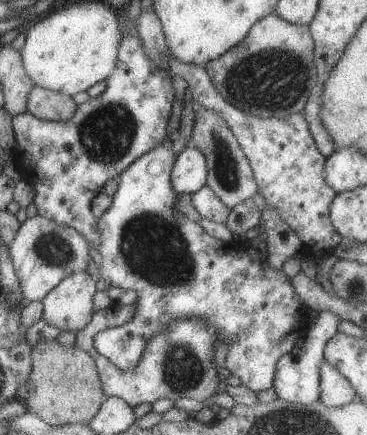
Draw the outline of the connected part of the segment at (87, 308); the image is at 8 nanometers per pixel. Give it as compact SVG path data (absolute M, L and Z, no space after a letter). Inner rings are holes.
M76 271L68 277L64 277L56 285L56 288L44 297L42 301L44 306L42 318L46 319L48 323L52 323L54 327L58 327L61 331L78 332L80 329L84 329L93 317L94 298L98 291L97 282L87 271Z

